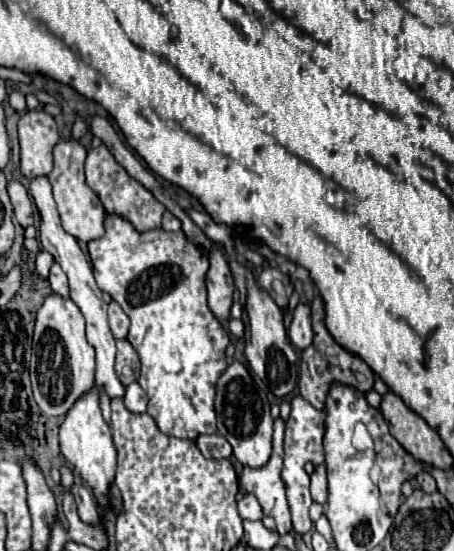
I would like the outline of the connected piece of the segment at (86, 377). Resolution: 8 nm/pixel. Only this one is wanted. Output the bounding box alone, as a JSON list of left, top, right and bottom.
[31,295,95,417]

